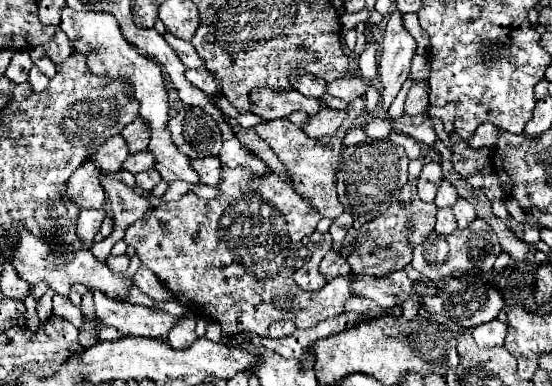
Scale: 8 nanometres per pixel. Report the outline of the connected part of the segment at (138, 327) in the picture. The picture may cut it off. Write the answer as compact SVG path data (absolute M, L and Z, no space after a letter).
M102 291L94 293L96 317L102 325L114 327L120 335L140 335L140 337L160 337L168 335L176 317L164 311L150 311L144 305L122 303L106 297Z

